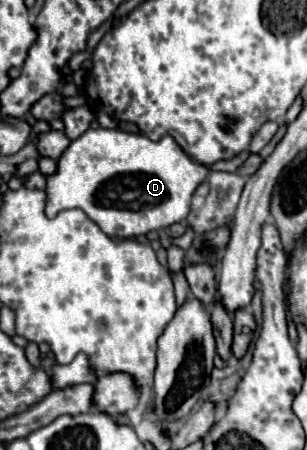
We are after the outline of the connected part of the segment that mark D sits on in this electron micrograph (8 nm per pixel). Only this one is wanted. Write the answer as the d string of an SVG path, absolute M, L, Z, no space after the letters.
M88 129L82 137L70 143L58 159L58 171L48 177L46 213L48 217L54 217L64 209L82 209L110 237L138 237L184 221L190 213L190 199L208 173L208 167L194 161L172 137L150 141L146 135L124 133L118 129Z

